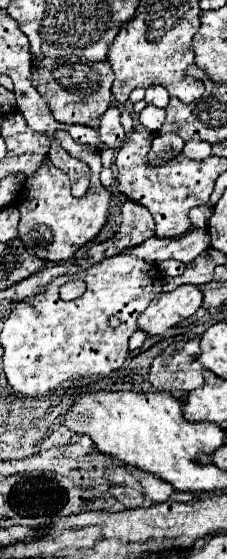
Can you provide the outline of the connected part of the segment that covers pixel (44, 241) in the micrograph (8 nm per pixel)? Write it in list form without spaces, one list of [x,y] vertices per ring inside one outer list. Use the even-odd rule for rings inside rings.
[[[97,159],[95,163],[91,185],[83,199],[71,195],[69,177],[49,161],[39,167],[39,173],[35,173],[35,177],[29,177],[25,181],[17,197],[17,207],[21,211],[19,239],[31,255],[51,263],[67,261],[71,255],[75,255],[75,251],[79,251],[85,243],[93,241],[99,235],[99,231],[107,223],[107,209],[111,201],[111,193],[99,181],[99,165],[101,159]]]

